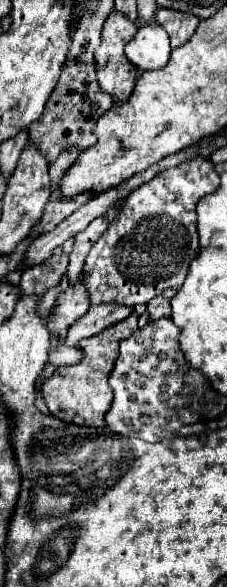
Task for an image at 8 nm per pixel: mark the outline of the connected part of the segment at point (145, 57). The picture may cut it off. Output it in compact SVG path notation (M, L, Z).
M141 25L133 41L125 47L125 53L129 61L141 71L163 69L171 53L169 35L159 25Z

